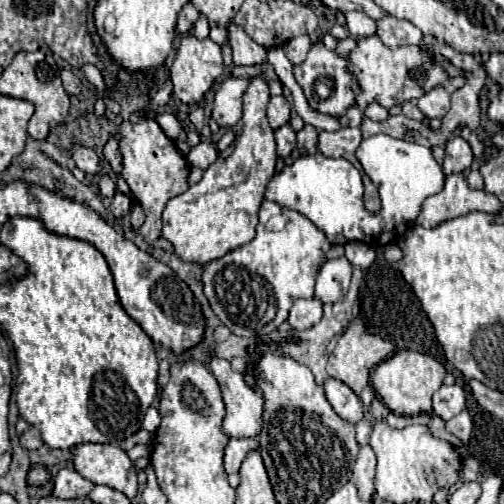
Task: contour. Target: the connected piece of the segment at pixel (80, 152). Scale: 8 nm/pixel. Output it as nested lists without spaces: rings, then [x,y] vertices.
[[[73,147],[71,149],[73,153],[73,159],[75,159],[75,165],[89,177],[95,177],[101,173],[101,159],[99,155],[93,151],[93,149],[87,149],[87,147]]]

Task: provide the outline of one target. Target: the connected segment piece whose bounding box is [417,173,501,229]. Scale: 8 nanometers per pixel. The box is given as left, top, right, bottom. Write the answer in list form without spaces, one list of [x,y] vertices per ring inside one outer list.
[[[461,173],[449,175],[445,179],[445,187],[437,195],[431,195],[429,199],[425,199],[417,223],[425,229],[431,229],[441,225],[443,221],[449,221],[473,211],[497,213],[501,211],[501,201],[495,195],[489,195],[485,191],[469,189]]]

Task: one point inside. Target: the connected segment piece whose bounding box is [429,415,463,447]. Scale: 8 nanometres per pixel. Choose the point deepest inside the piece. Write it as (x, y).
(437, 425)

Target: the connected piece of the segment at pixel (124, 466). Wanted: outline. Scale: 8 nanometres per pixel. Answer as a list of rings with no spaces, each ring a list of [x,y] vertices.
[[[85,443],[75,447],[71,459],[75,471],[81,473],[85,479],[97,485],[113,487],[125,493],[129,499],[137,495],[135,465],[121,447],[111,443],[105,445]]]

